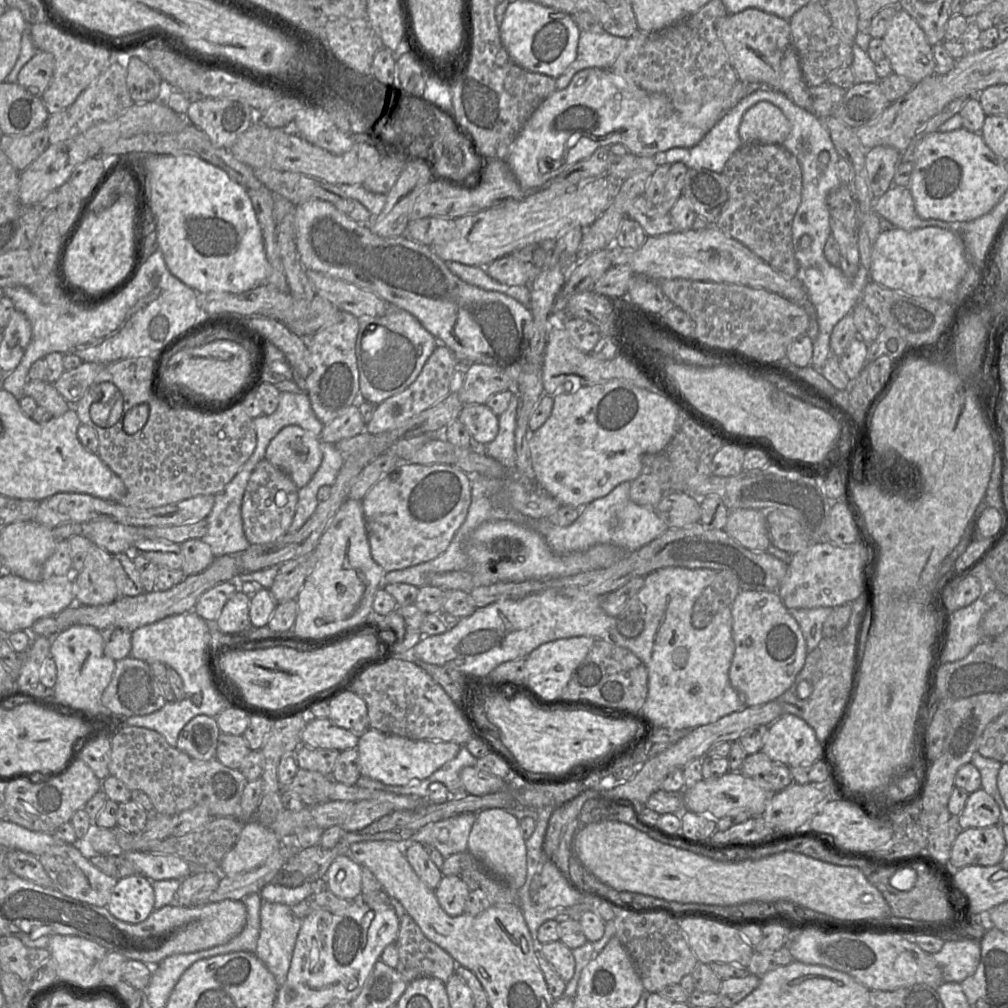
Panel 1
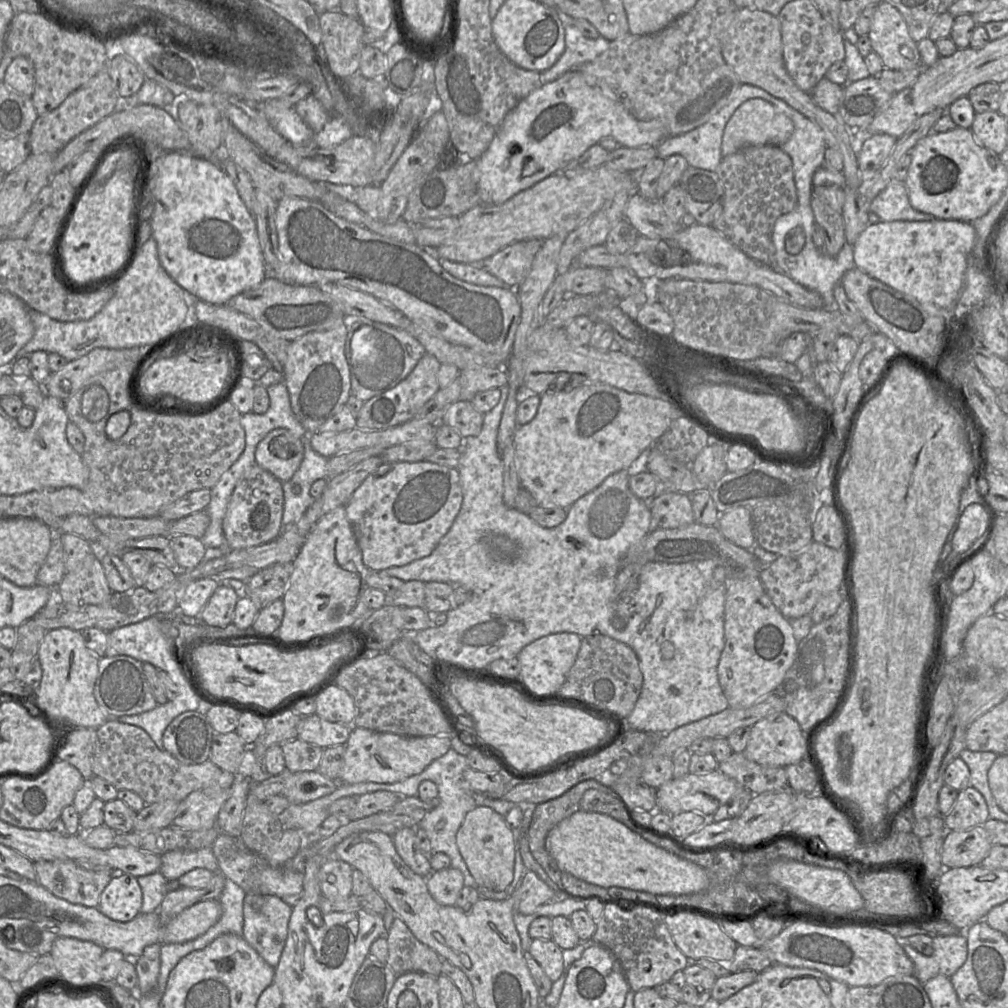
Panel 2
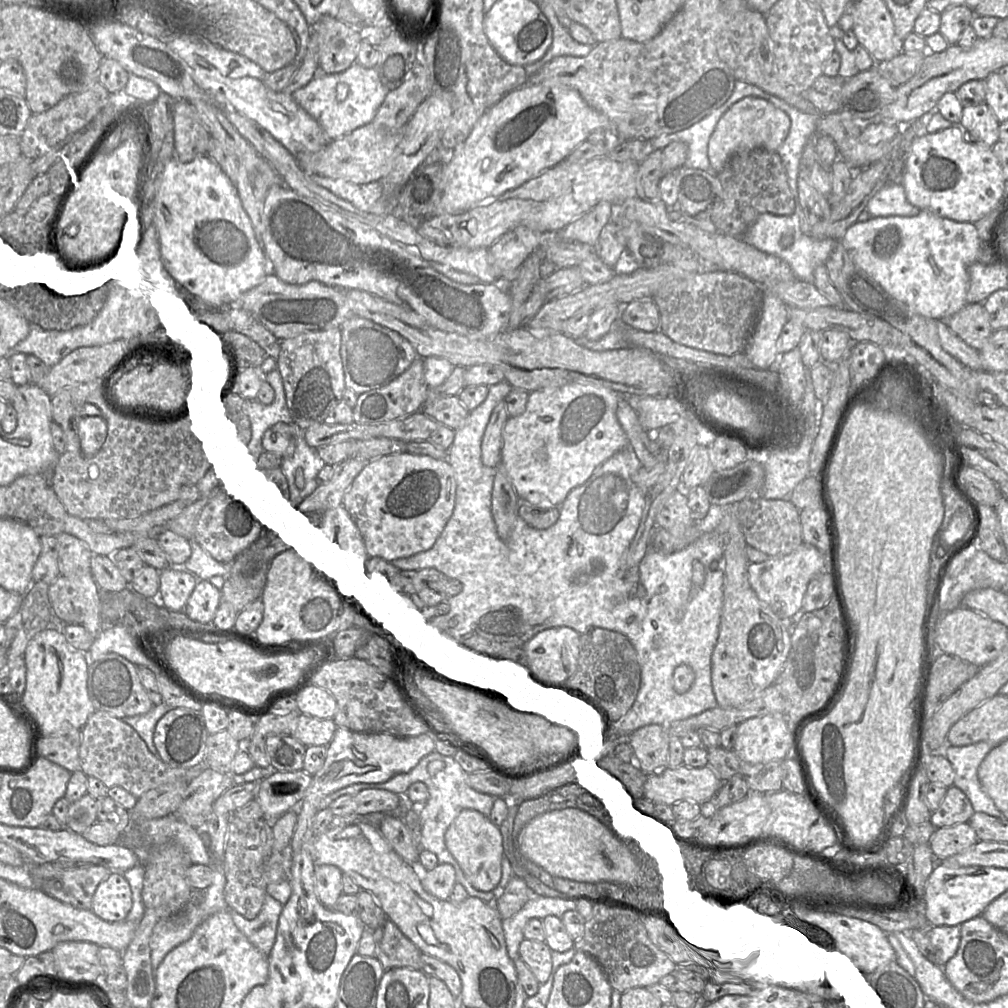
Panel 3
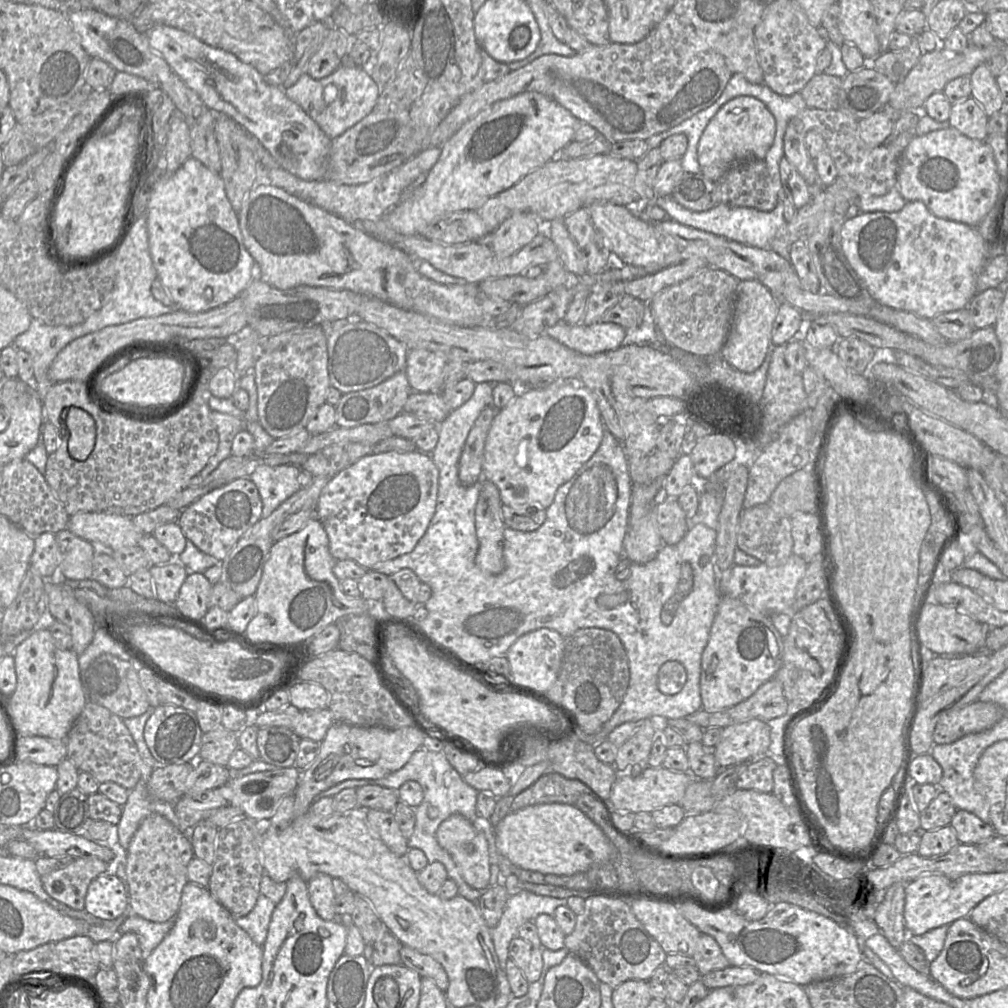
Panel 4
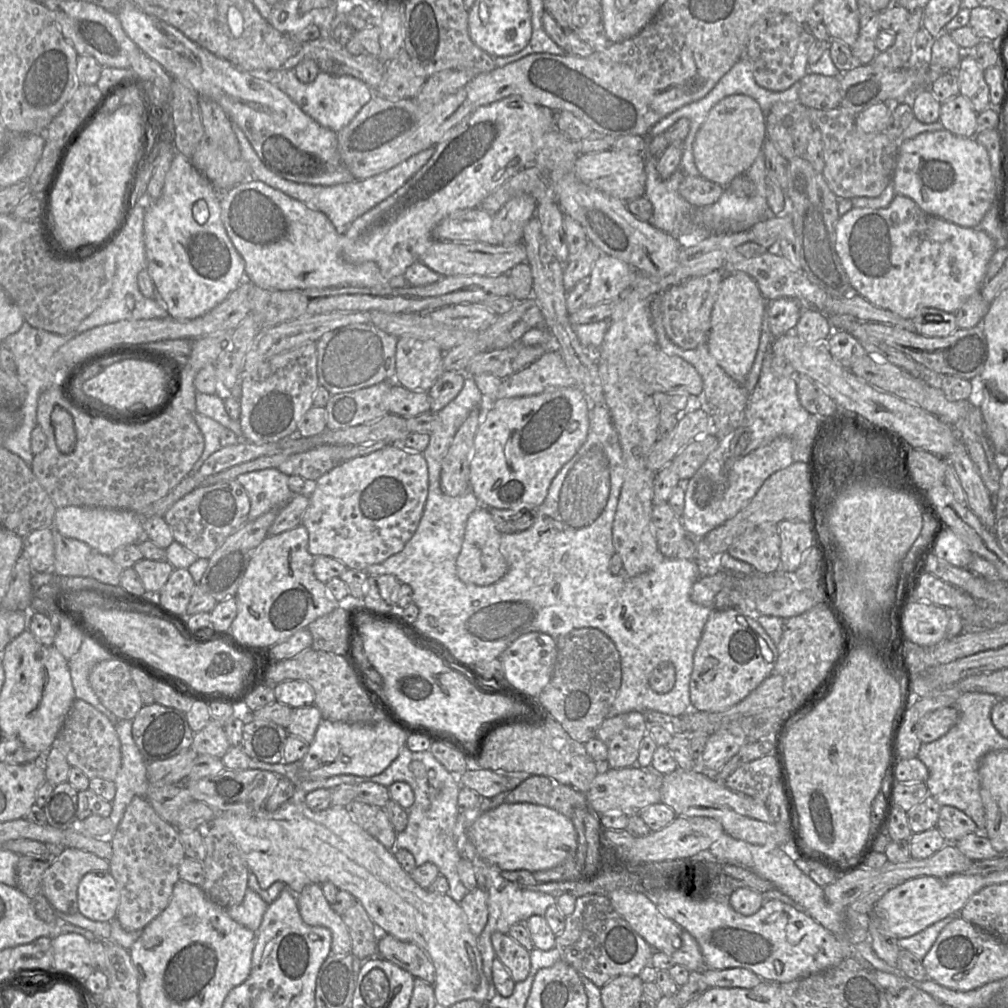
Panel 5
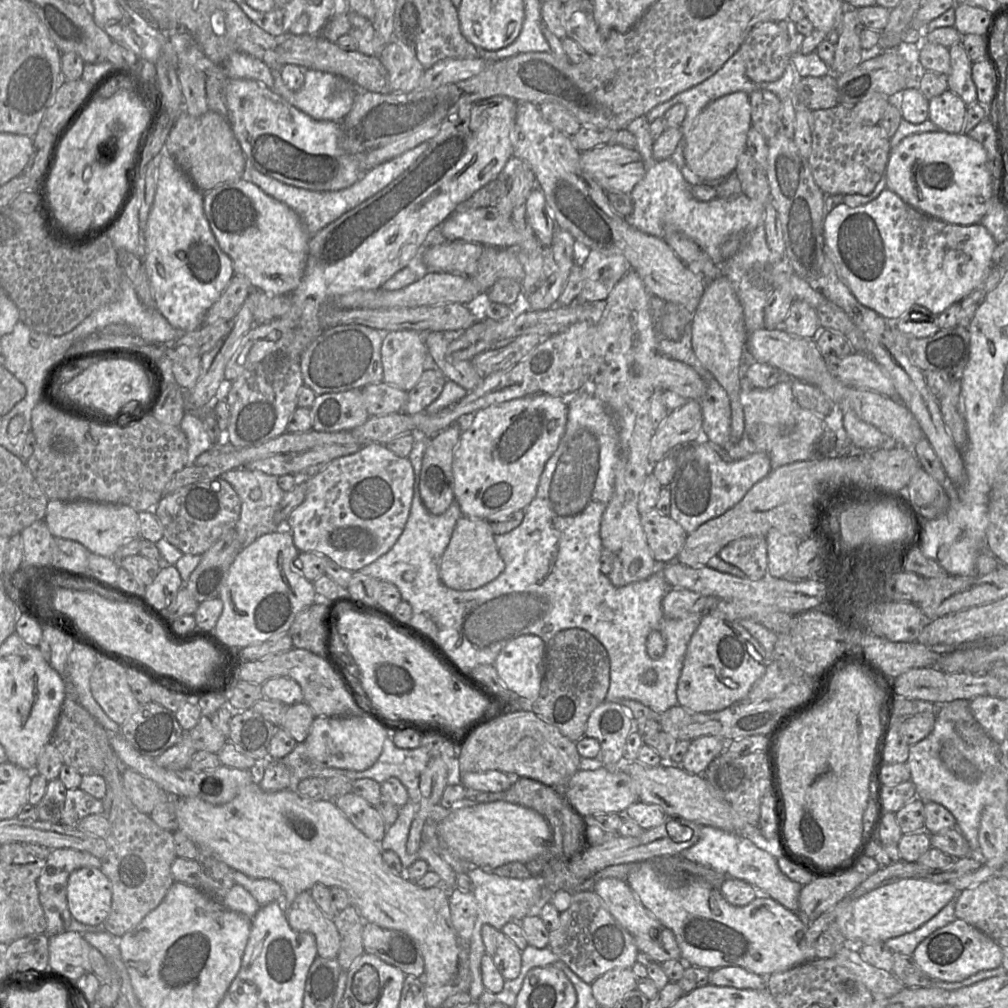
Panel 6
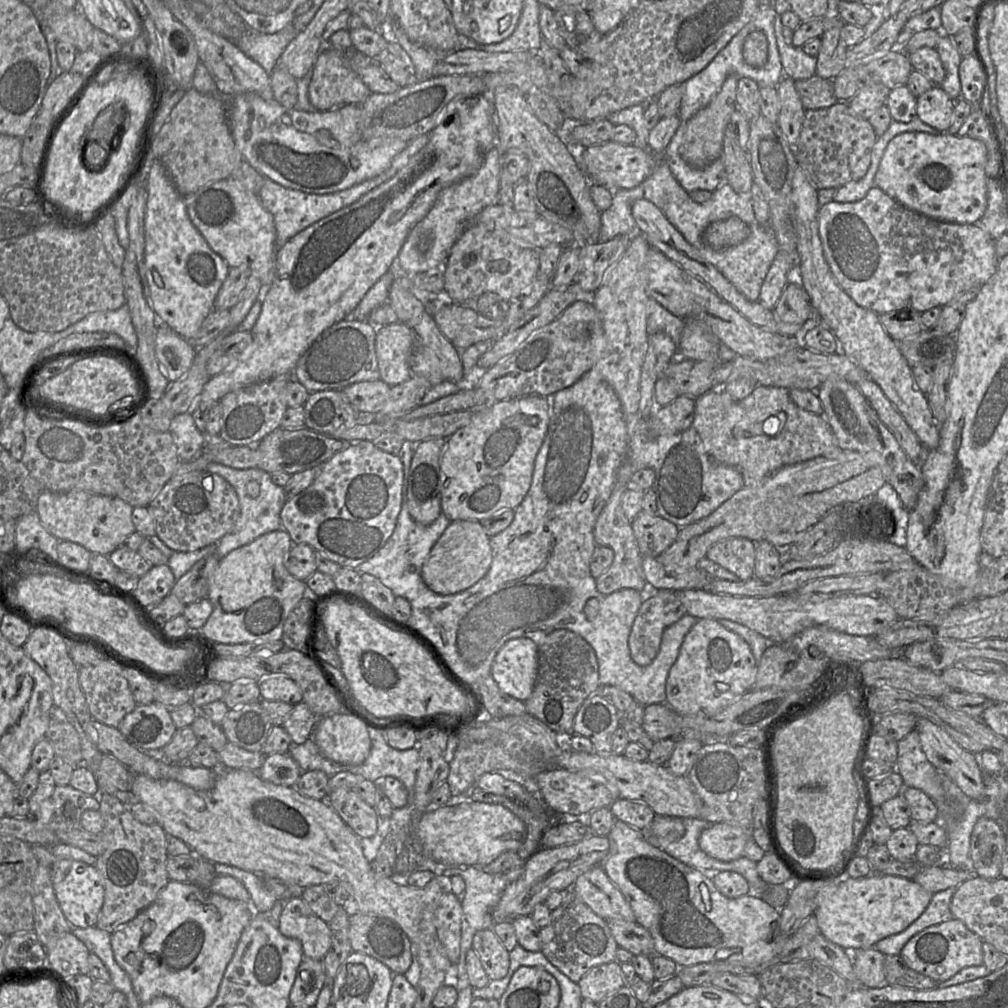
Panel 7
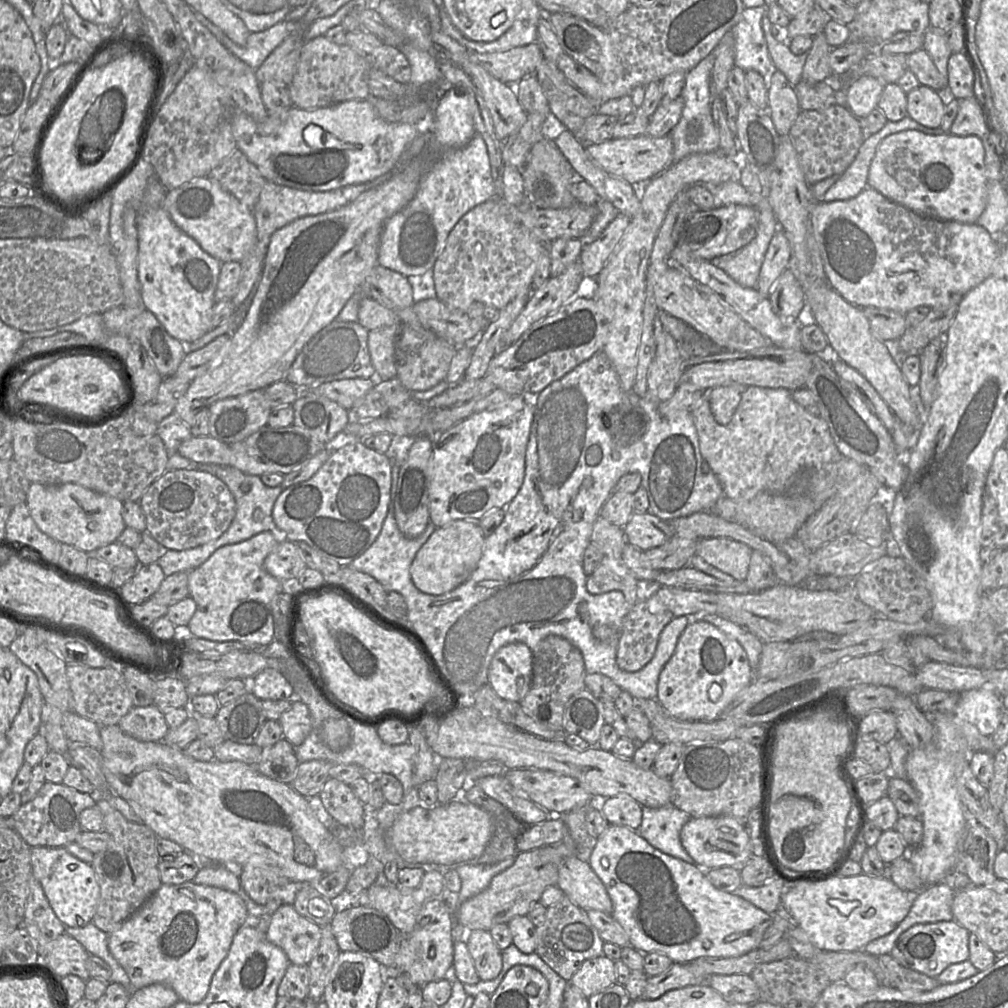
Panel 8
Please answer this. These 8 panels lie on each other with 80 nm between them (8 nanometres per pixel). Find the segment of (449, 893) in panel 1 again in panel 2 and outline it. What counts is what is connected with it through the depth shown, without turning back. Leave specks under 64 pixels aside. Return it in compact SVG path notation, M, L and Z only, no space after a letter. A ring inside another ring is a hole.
M453 867L433 871L426 878L431 896L441 905L455 906L461 889L465 886L461 872Z

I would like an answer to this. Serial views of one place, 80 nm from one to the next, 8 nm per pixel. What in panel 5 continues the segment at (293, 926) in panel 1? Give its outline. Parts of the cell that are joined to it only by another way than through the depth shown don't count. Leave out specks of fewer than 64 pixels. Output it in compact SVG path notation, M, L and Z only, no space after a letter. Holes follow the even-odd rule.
M247 889L243 901L226 910L235 922L256 933L268 906L256 892Z

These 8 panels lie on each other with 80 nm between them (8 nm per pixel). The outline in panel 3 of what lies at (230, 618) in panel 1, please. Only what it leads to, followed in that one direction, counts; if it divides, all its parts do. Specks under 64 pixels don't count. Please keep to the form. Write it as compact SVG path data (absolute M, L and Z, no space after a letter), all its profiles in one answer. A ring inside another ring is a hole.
M199 580L190 595L184 613L200 623L212 623L221 602L221 592L210 580Z

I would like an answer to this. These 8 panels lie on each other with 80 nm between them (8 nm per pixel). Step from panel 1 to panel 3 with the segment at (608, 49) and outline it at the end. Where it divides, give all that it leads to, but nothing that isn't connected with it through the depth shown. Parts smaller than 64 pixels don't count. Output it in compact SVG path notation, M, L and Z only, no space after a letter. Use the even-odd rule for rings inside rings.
M545 6L545 12L543 13L547 17L552 27L552 42L541 60L524 67L524 69L528 68L529 73L536 72L545 63L549 62L555 57L582 57L586 56L593 48L592 45L585 45L575 41L569 34L568 29L559 23L550 6Z

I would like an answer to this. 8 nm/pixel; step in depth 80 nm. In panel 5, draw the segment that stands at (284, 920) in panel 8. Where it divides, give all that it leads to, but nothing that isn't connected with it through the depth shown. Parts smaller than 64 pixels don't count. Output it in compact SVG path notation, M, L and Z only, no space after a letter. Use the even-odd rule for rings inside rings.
M310 884L297 895L297 903L302 920L310 926L322 926L332 935L331 953L351 954L351 939L341 915L332 909L325 898L321 884Z

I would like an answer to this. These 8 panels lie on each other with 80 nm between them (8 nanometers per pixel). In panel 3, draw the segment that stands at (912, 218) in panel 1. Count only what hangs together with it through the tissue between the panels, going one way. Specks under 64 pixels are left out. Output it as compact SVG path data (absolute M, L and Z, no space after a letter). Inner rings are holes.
M888 183L874 192L868 200L866 210L872 217L915 216L921 209L912 205L906 197L902 183Z

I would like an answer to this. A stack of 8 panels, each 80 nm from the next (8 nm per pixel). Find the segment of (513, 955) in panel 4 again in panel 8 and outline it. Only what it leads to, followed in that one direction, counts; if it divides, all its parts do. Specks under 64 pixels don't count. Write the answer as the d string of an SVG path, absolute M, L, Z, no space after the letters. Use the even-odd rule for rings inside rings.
M472 930L465 942L481 981L496 978L502 970L502 950L488 930Z

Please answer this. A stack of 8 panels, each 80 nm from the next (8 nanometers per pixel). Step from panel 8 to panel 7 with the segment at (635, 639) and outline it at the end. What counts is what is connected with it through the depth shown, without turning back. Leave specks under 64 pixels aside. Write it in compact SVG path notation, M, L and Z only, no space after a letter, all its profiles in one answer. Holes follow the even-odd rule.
M659 590L640 606L628 639L632 660L648 666L656 658L664 631L687 615L674 590Z

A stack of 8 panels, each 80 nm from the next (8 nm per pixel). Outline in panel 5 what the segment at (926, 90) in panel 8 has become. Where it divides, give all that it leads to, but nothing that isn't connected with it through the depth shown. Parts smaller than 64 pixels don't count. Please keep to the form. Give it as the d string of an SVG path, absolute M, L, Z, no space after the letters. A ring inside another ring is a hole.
M959 94L941 105L940 122L944 128L956 135L975 137L978 112L972 103Z

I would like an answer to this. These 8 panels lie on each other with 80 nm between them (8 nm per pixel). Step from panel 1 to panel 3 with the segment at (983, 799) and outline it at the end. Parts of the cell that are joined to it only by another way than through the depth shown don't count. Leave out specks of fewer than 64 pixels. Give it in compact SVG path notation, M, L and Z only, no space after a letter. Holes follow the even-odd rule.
M951 786L940 806L931 813L929 821L936 829L968 823L975 813L966 794L959 788Z

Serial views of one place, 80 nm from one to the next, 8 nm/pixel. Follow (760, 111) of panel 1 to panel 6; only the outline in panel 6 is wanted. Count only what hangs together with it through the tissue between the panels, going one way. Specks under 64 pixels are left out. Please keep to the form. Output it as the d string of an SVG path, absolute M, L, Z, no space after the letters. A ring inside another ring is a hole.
M734 92L714 100L698 115L685 139L683 154L688 167L705 180L728 177L734 173L739 155L746 151L751 127L748 94Z

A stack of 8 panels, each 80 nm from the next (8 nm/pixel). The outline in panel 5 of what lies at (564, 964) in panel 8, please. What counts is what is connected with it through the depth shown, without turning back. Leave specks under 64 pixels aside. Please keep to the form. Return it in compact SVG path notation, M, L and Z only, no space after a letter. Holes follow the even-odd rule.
M589 894L580 897L576 897L576 905L574 911L567 916L566 918L566 926L564 931L557 935L555 948L560 951L562 955L562 959L573 966L581 976L586 977L589 979L593 984L597 987L602 987L612 979L618 976L638 976L639 973L646 967L650 965L651 958L653 953L655 952L654 949L646 942L646 940L638 934L632 926L614 909L611 904L610 899L607 895L601 894Z

